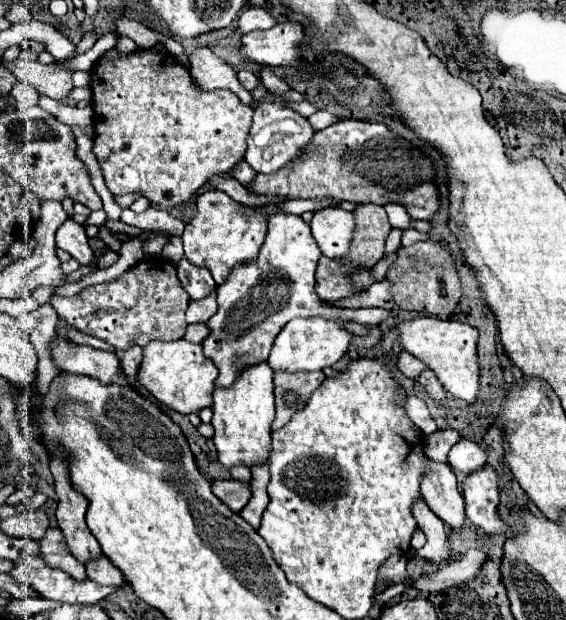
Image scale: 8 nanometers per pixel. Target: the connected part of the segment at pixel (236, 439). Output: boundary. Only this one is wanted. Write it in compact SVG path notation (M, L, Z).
M267 363L253 365L227 389L213 391L213 441L217 447L217 461L225 469L245 465L249 469L261 467L271 455L271 423L275 419L273 405L273 371Z

